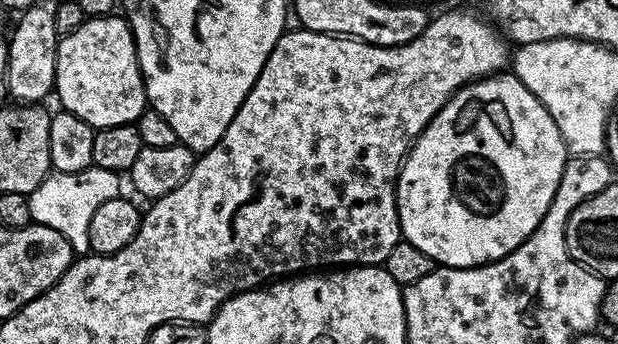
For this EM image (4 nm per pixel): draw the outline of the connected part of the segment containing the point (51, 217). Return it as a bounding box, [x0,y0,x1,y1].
[28,167,120,254]

